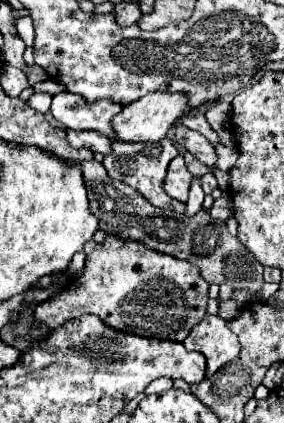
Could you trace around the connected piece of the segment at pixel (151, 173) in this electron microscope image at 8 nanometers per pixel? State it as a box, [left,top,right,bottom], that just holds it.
[104,139,178,207]

